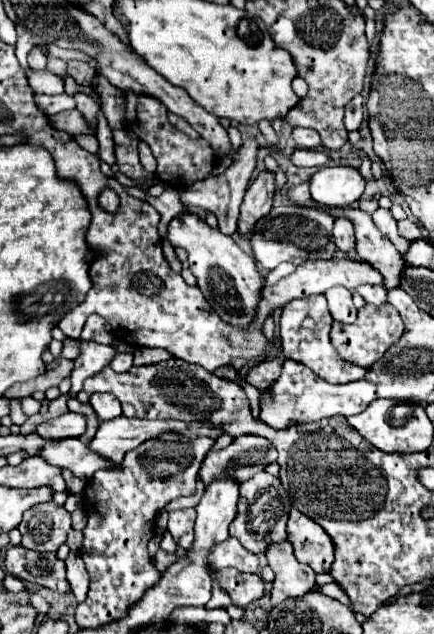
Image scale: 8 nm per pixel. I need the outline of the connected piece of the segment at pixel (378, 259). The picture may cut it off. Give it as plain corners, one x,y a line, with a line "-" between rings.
329,208
325,210
335,218
349,218
355,227
355,249
365,262
377,266
381,274
385,274
385,288
397,286
397,270
405,266
397,248
389,242
387,236
379,232
373,224
373,218
359,208

